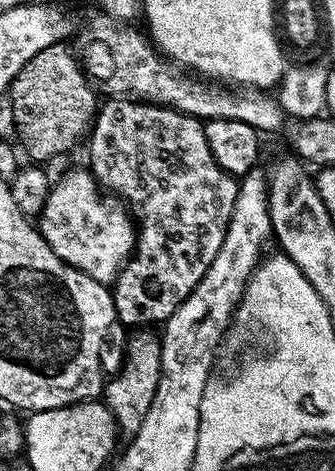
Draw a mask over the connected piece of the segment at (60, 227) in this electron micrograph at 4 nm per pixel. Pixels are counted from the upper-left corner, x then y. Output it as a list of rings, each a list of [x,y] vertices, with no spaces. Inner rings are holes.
[[[88,170],[69,172],[50,187],[47,202],[41,207],[39,231],[63,262],[108,286],[116,280],[137,243],[134,217],[112,195],[102,191]]]

